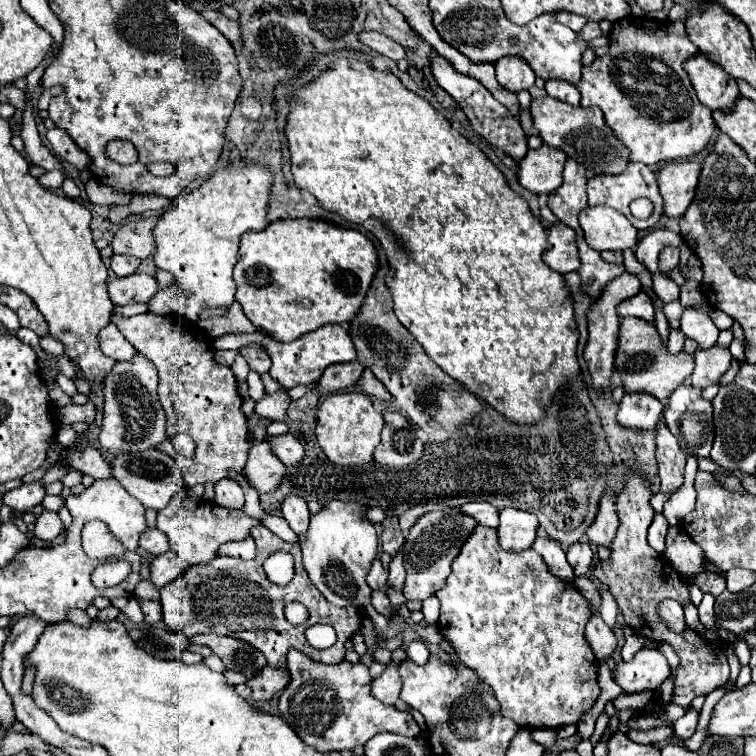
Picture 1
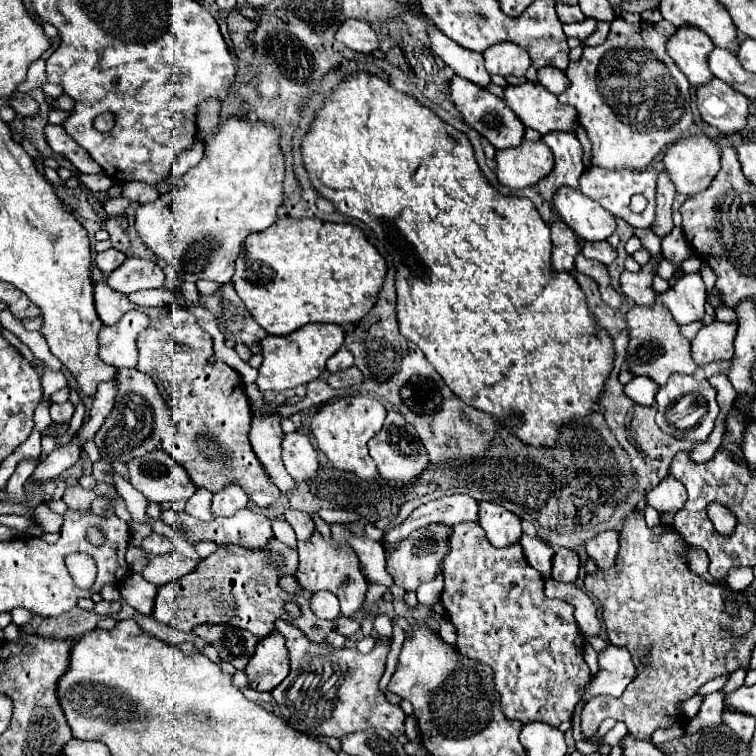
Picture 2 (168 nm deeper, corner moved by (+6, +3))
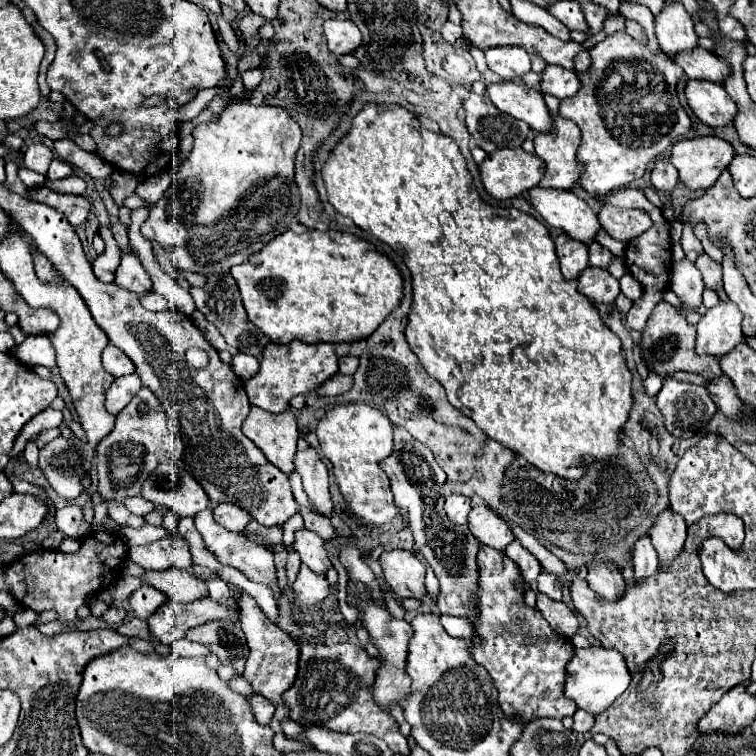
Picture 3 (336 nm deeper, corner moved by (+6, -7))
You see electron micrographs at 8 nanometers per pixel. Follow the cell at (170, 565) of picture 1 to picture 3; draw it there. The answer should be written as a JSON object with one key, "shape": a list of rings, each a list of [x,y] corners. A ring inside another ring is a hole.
{"shape":[[[164,569],[164,571],[146,571],[142,575],[142,581],[156,587],[158,591],[162,591],[168,599],[176,601],[176,603],[188,603],[200,597],[206,597],[206,583],[196,577],[190,575],[188,571],[180,571],[180,569]]]}

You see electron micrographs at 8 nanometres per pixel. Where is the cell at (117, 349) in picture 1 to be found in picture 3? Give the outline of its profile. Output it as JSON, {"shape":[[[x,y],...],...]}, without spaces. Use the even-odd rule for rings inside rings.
{"shape":[[[108,345],[102,353],[102,365],[104,369],[114,377],[124,377],[134,373],[134,363],[114,345]]]}

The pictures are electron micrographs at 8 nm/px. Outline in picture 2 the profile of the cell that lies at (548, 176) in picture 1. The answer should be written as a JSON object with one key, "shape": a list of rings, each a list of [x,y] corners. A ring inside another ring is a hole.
{"shape":[[[522,141],[518,147],[496,151],[496,177],[510,189],[538,183],[554,167],[554,157],[542,141]]]}

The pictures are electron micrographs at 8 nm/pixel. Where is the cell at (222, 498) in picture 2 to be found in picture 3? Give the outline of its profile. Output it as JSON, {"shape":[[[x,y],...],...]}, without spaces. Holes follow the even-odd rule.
{"shape":[[[220,503],[214,509],[214,519],[224,529],[238,533],[238,531],[244,531],[244,527],[252,517],[248,515],[248,511],[244,511],[242,507],[236,507],[234,503]]]}

